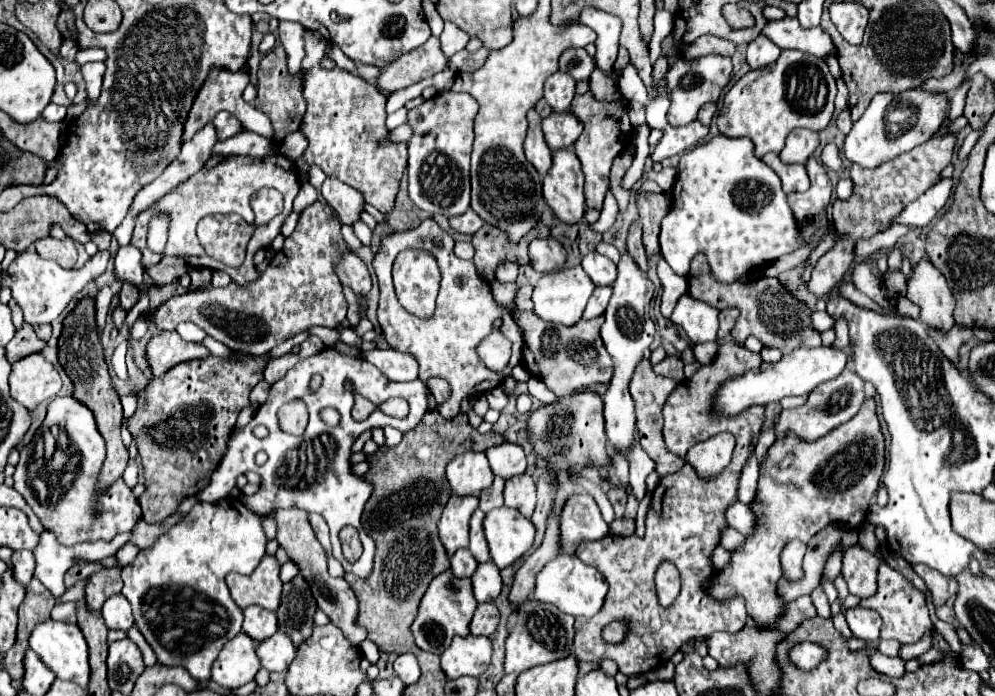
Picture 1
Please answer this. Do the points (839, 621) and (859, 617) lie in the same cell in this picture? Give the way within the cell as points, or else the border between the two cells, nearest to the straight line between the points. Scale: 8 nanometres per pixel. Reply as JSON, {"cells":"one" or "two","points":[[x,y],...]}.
{"cells":"two","points":[[844,612],[844,616],[846,616],[846,622],[848,622],[848,626],[850,627],[852,634],[854,634],[854,636],[856,636],[857,638]]}

